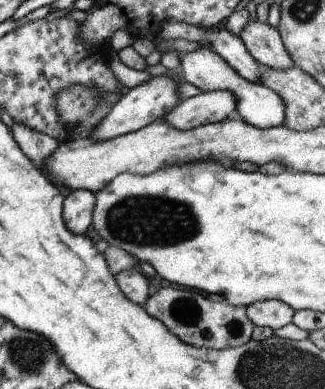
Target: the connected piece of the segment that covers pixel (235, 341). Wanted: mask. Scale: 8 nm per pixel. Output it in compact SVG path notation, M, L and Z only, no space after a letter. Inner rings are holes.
M164 286L150 296L146 310L148 314L162 320L180 340L198 347L220 350L236 348L252 339L255 324L247 315L246 306L236 306L229 302L218 302L206 294L191 288Z

